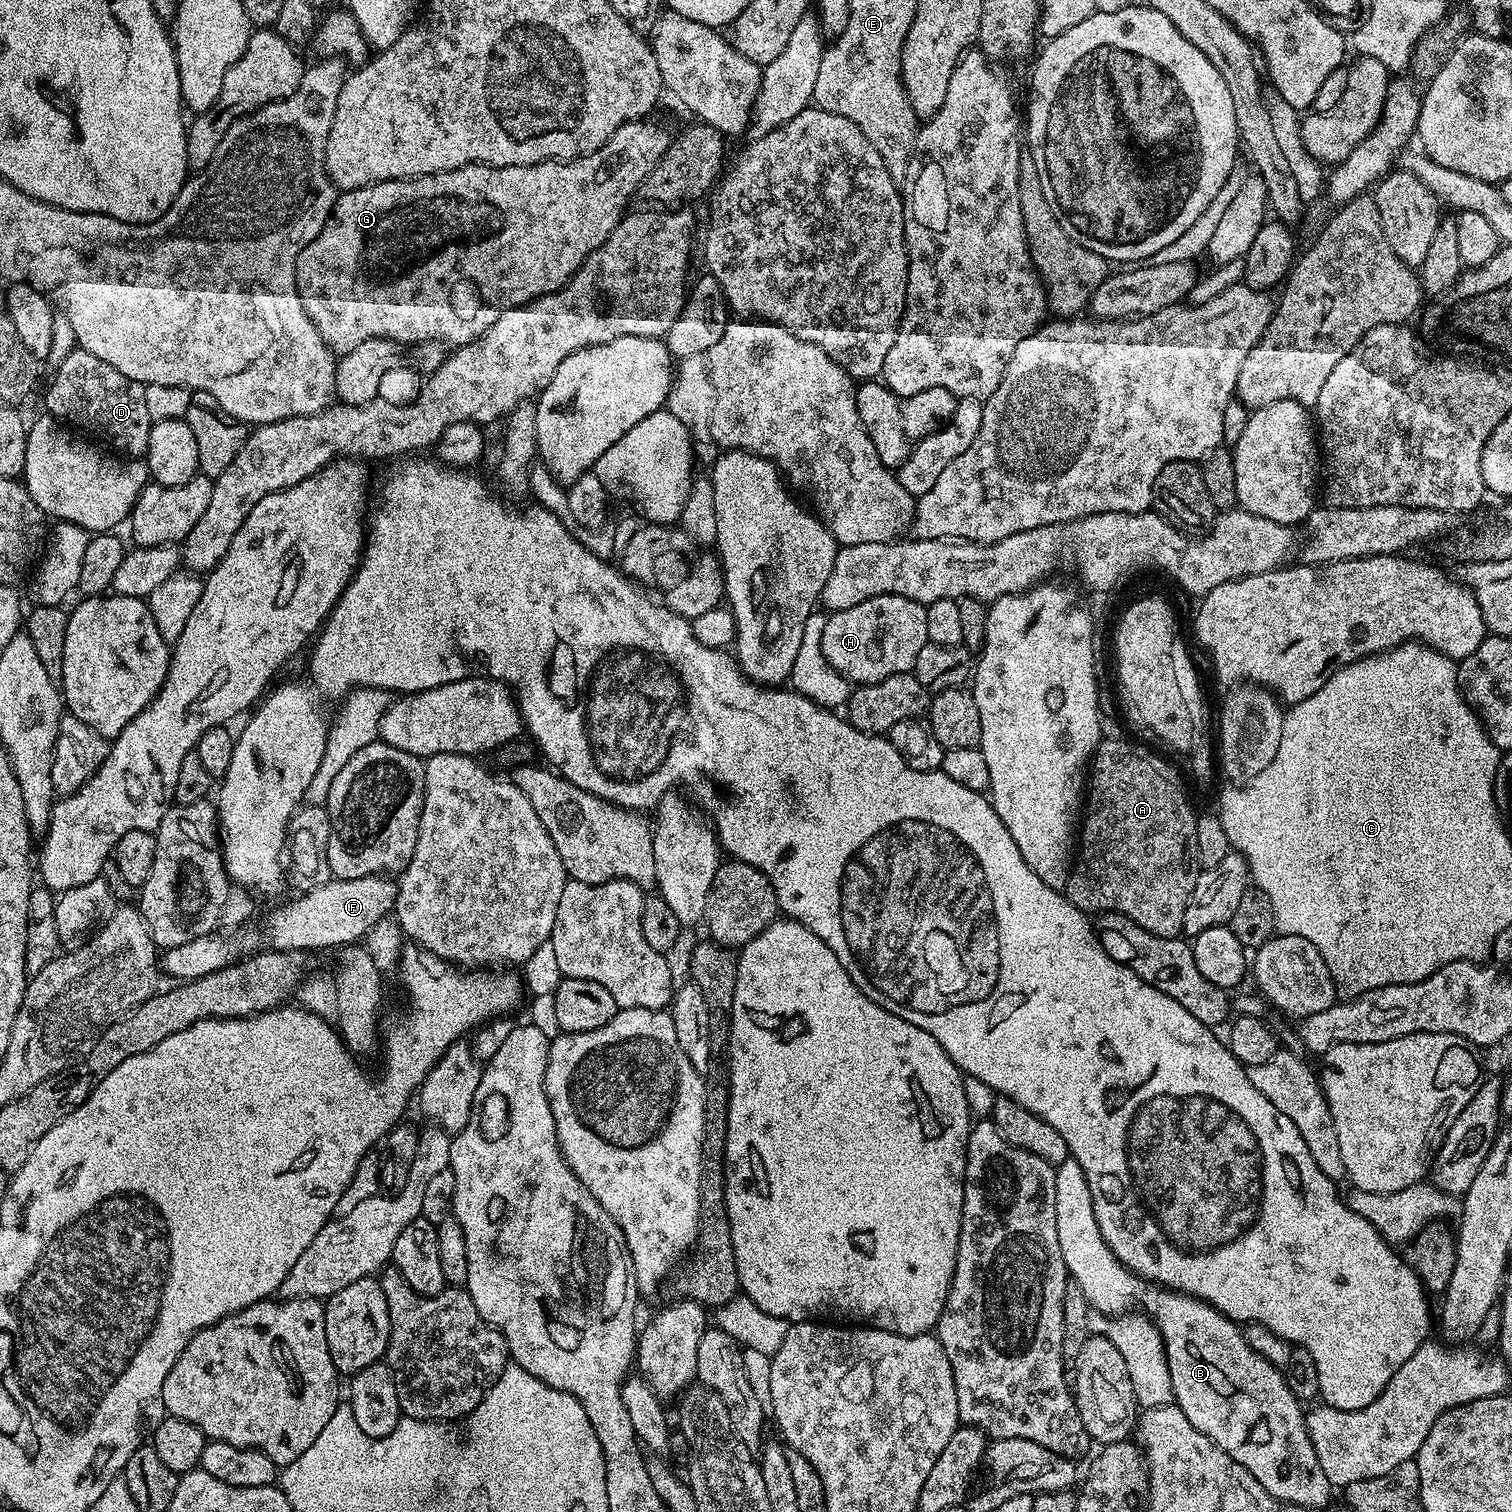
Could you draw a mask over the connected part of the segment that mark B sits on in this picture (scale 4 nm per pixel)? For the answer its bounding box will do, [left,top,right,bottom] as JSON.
[1054,1159,1329,1504]

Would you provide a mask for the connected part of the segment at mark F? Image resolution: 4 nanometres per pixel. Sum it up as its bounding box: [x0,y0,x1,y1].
[260,875,397,950]

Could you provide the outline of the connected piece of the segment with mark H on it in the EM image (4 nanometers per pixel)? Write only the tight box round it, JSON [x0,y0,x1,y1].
[822,594,928,686]

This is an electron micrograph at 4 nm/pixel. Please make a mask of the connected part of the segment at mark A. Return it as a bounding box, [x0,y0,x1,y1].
[1062,679,1198,938]

